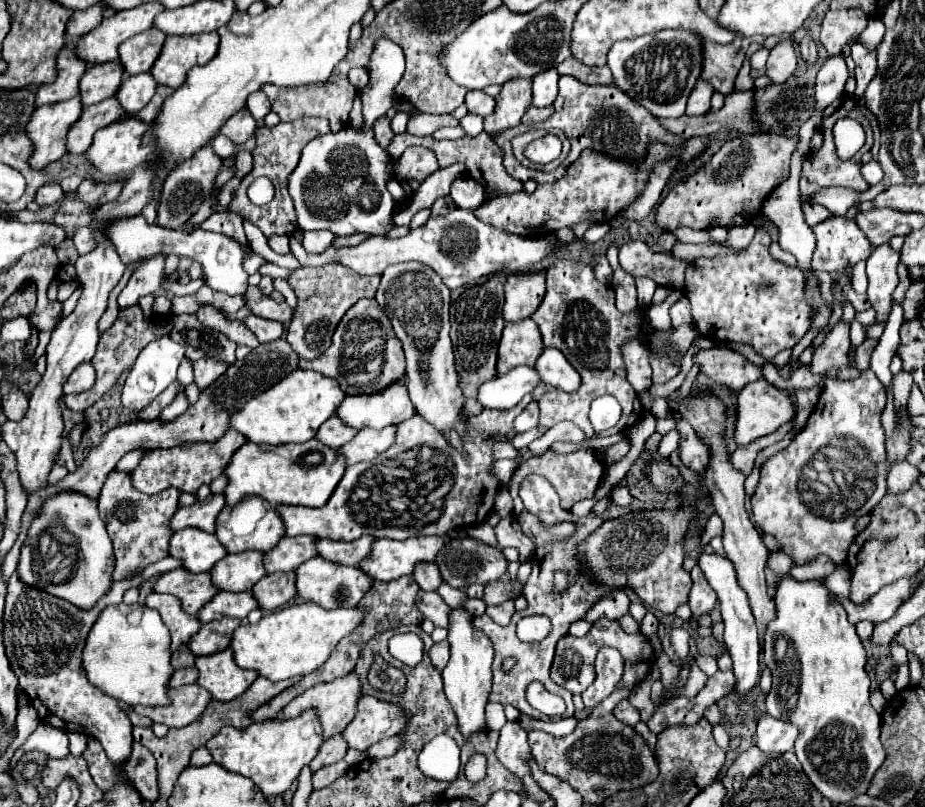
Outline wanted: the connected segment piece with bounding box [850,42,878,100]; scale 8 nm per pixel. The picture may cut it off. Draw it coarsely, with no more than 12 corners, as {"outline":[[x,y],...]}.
{"outline":[[854,44],[850,54],[856,62],[856,96],[864,90],[876,76],[876,48]]}

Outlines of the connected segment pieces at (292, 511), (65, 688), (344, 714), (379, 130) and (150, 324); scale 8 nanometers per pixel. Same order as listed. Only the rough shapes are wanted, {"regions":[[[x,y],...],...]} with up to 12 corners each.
{"regions":[[[530,402],[470,416],[468,458],[418,414],[284,536],[406,540],[484,522],[496,440]],[[178,568],[112,582],[90,610],[8,582],[4,646],[42,724],[82,732],[122,766],[132,722],[86,682],[104,606]],[[356,674],[312,686],[276,718],[314,710],[324,740],[354,718]],[[381,116],[373,125],[378,144],[388,150],[394,138],[390,118]],[[122,310],[92,358],[96,384],[64,396],[84,412],[106,394],[140,350],[170,334],[166,318]]]}

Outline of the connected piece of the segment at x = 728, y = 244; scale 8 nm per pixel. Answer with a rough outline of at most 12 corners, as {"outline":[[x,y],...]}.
{"outline":[[753,224],[728,228],[724,248],[742,250],[756,232]]}

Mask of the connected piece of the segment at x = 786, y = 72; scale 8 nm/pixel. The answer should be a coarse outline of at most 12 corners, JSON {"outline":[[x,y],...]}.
{"outline":[[790,40],[778,42],[768,56],[766,74],[786,82],[796,70]]}

